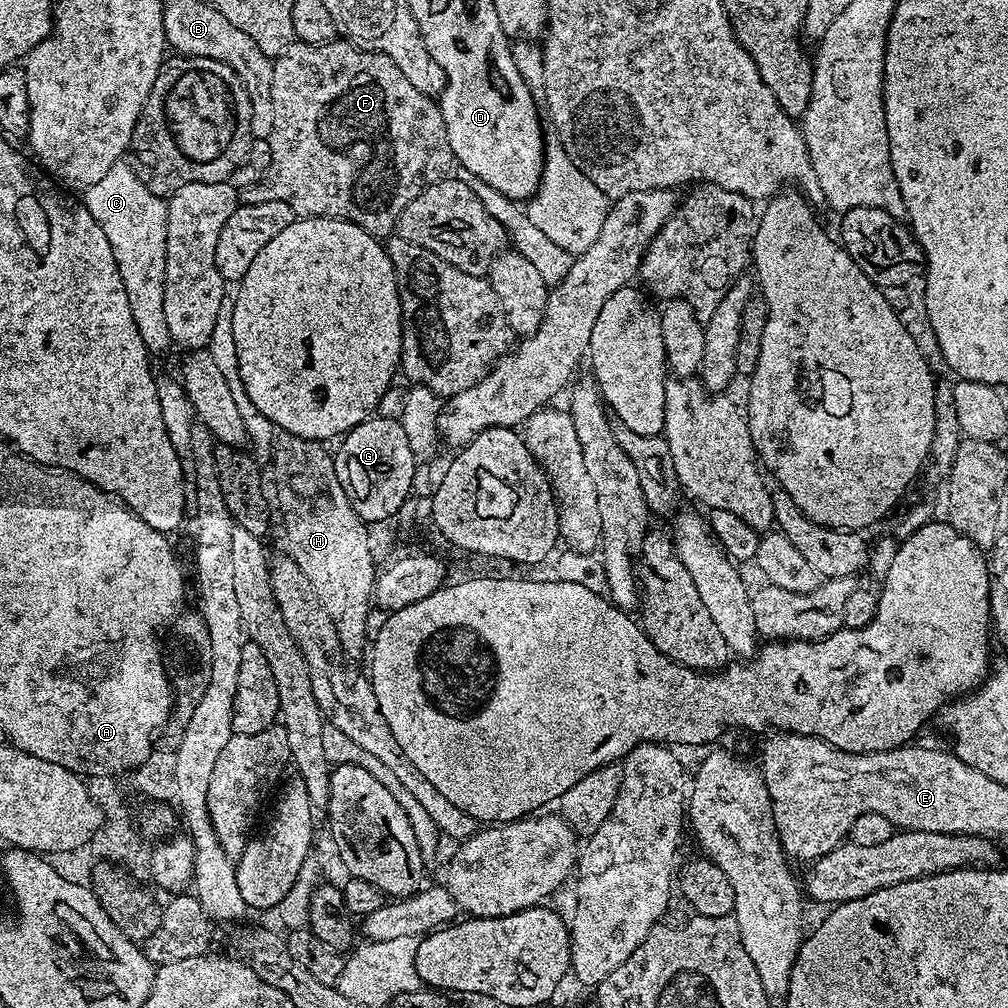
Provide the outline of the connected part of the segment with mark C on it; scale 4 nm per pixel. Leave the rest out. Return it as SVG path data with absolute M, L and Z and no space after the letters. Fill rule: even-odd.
M128 162L110 166L105 176L94 182L94 186L83 189L82 196L84 208L94 214L94 222L102 226L102 234L106 234L110 250L114 250L114 262L118 262L118 274L122 274L130 314L134 314L134 326L138 326L142 342L152 354L171 349L173 342L163 309L169 201L155 196Z

